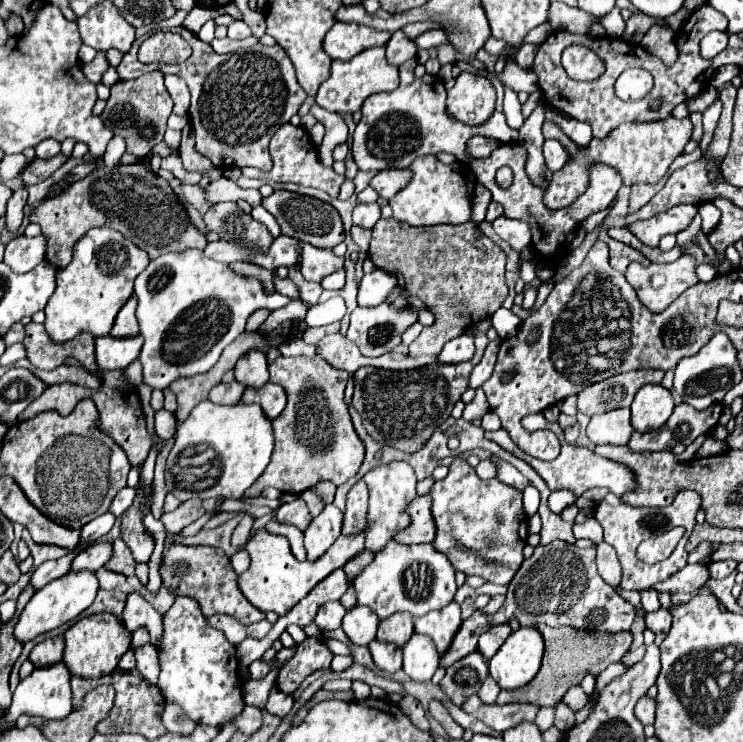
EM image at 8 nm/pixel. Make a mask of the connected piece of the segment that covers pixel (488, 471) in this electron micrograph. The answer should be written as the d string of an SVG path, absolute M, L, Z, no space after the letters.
M488 458L488 460L482 460L482 462L476 466L476 474L486 480L486 478L496 478L498 470L496 470L496 464Z

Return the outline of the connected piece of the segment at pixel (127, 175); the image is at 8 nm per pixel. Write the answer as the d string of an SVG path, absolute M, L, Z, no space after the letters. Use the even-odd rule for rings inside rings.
M142 164L114 168L100 166L86 178L70 184L58 196L38 204L30 214L30 222L40 224L42 234L48 238L46 260L54 264L58 270L70 264L74 244L90 228L100 226L108 226L124 234L128 240L140 246L150 260L158 258L160 254L182 252L186 248L204 250L204 244L208 242L204 232L200 232L190 222L188 212L170 188L168 180L156 178Z

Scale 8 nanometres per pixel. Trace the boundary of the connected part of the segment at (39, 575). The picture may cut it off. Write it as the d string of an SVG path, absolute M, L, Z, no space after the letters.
M76 550L76 552L70 552L68 556L62 556L62 558L58 558L58 560L48 560L48 562L44 562L44 564L38 566L36 572L32 574L30 584L32 584L36 590L40 590L42 586L46 586L48 582L52 582L54 578L60 578L60 576L68 574L70 568L72 568L72 558L76 558L76 554L78 554L78 550Z

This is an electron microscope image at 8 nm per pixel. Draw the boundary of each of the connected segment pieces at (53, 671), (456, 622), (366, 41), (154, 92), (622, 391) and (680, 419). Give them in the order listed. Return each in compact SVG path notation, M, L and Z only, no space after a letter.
M64 662L52 664L52 666L44 666L44 668L36 668L30 676L26 676L24 680L20 680L18 688L14 690L14 700L8 712L8 718L4 718L1 722L6 725L15 725L16 718L20 714L30 714L30 716L42 716L46 720L62 720L72 712L72 692L70 692L70 672L64 666Z
M450 602L442 610L434 610L434 612L428 612L426 616L416 618L414 630L418 634L430 636L434 640L438 652L444 654L448 650L452 638L456 636L460 624L462 624L460 606L456 602Z
M336 22L324 38L324 52L332 60L350 60L366 48L384 46L390 36L392 34L384 30L376 30L364 24Z
M148 72L136 80L116 82L112 86L110 100L106 102L106 108L100 118L108 130L126 140L130 154L146 156L156 144L162 142L170 112L172 112L172 98L164 86L162 72Z
M634 370L596 382L577 395L578 412L594 416L614 408L630 406L632 396L644 384L660 384L662 378L664 378L662 370Z
M678 404L668 422L654 432L634 432L628 446L634 452L670 450L676 444L690 446L700 434L710 432L722 414L722 406L714 404L706 410L696 410L688 404Z

